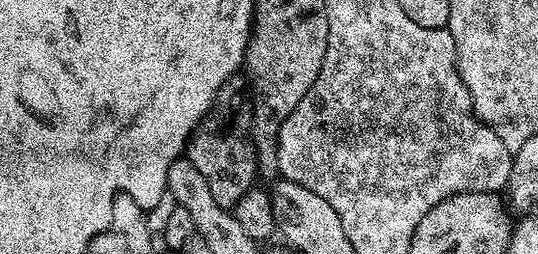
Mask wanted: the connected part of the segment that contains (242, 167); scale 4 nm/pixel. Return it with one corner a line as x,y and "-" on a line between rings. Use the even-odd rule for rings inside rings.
231,81
222,84
222,88
216,93
216,99
212,102
212,107
193,130
186,147
187,158
194,164
194,168
198,168
198,172
202,172
202,177
205,178
211,194
214,195
214,200
218,200
218,204
222,204
222,208
227,211
231,211
242,196
245,196
248,190
255,187
258,182
256,180
256,162
258,163
256,147
248,140
244,140
241,146
232,146
232,138
228,135
232,130
233,88

